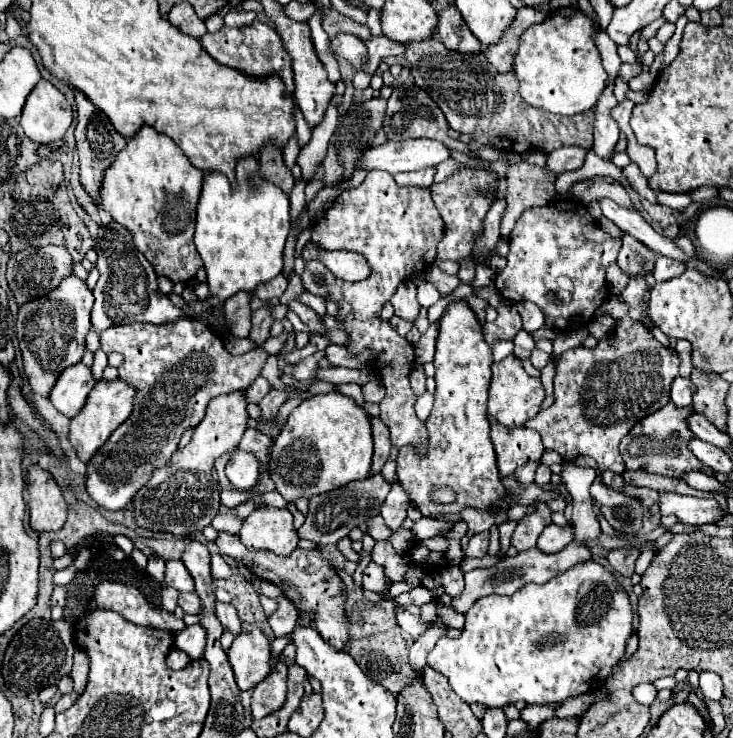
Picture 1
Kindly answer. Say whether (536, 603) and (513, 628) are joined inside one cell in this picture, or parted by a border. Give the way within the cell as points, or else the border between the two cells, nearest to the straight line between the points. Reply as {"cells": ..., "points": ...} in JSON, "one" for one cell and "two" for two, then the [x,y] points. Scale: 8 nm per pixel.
{"cells":"one","points":[[527,619]]}

